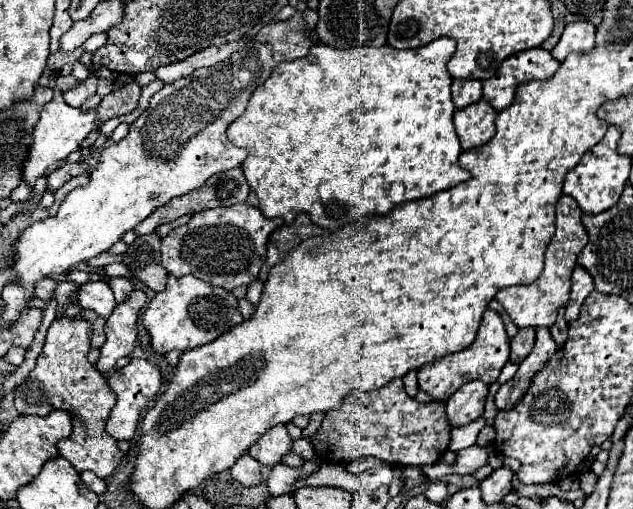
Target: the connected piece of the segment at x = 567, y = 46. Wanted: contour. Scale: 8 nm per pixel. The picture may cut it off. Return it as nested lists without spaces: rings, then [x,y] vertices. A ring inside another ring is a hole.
[[[579,20],[579,22],[571,22],[565,26],[563,36],[559,40],[559,44],[553,48],[553,58],[563,62],[565,56],[569,52],[583,52],[583,50],[591,50],[595,46],[595,26],[589,20]]]

